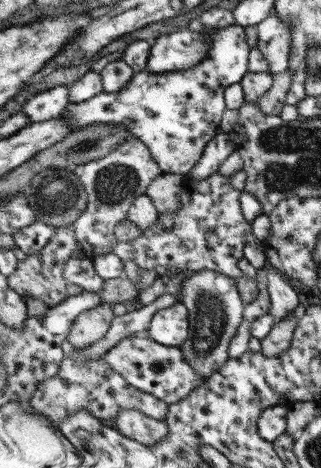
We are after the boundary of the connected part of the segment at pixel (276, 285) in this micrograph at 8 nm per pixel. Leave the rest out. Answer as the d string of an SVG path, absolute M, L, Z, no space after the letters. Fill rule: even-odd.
M264 266L264 269L269 295L268 313L274 320L282 319L294 312L294 309L299 309L301 298L294 292L288 277L272 267Z

